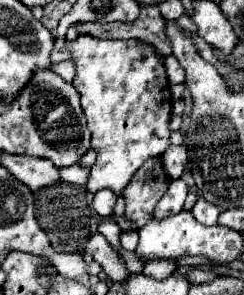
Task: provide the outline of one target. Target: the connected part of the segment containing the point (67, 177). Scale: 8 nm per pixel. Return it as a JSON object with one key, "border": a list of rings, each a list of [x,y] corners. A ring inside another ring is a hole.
{"border":[[[69,166],[69,168],[59,168],[61,172],[61,178],[65,182],[71,182],[71,184],[79,184],[79,186],[85,186],[87,184],[87,178],[89,178],[89,170],[83,170],[81,166]]]}

